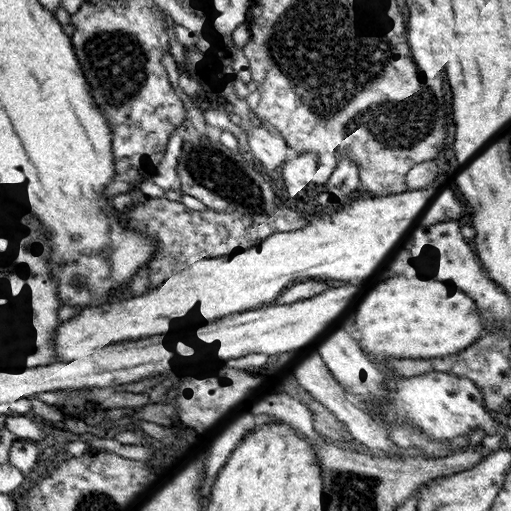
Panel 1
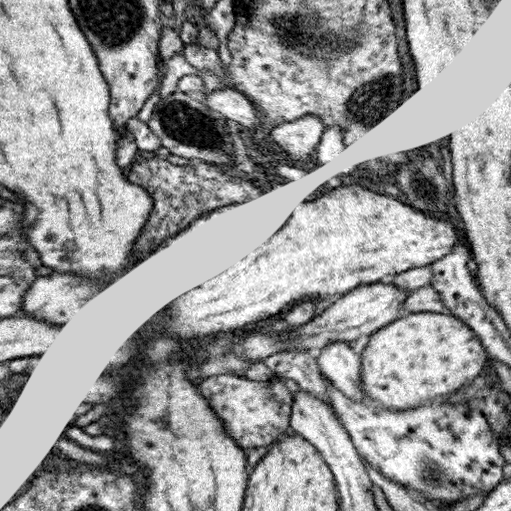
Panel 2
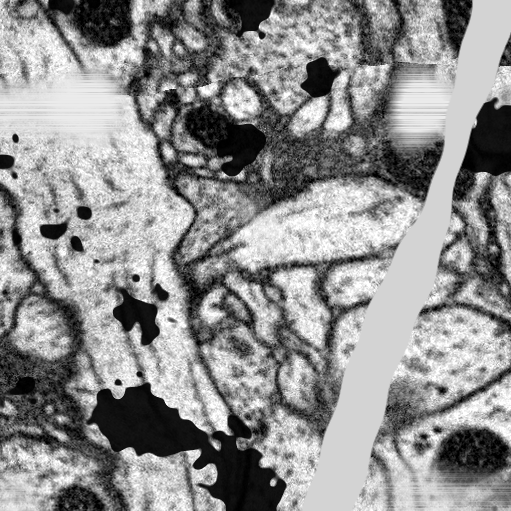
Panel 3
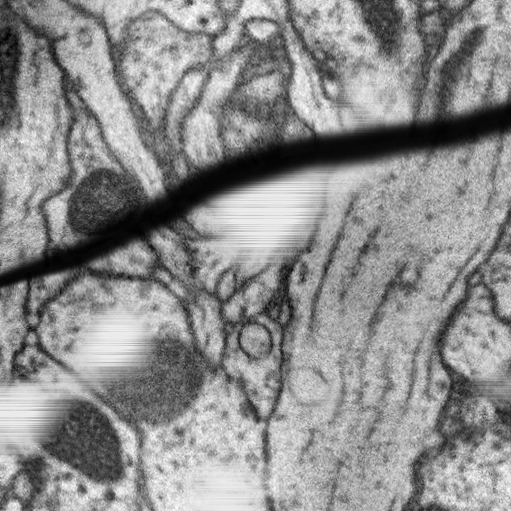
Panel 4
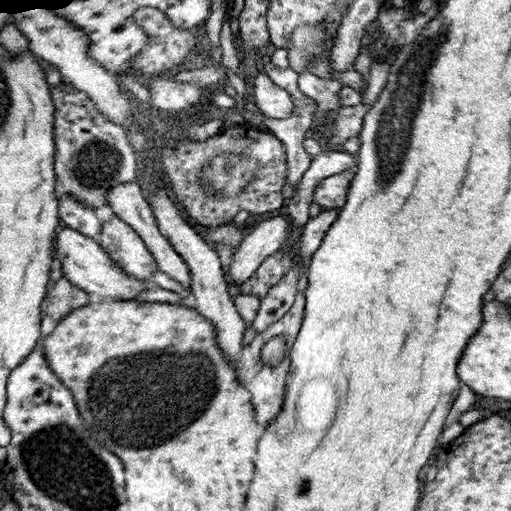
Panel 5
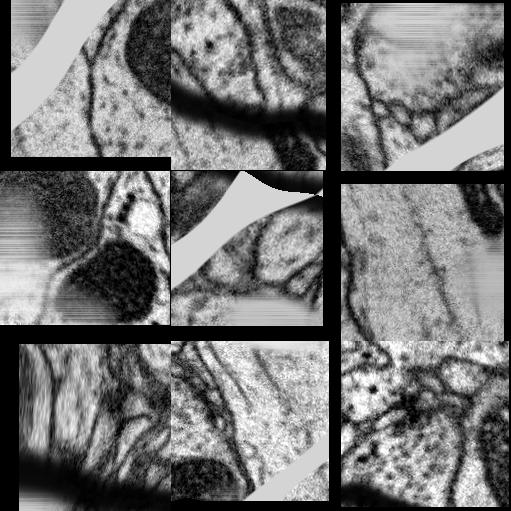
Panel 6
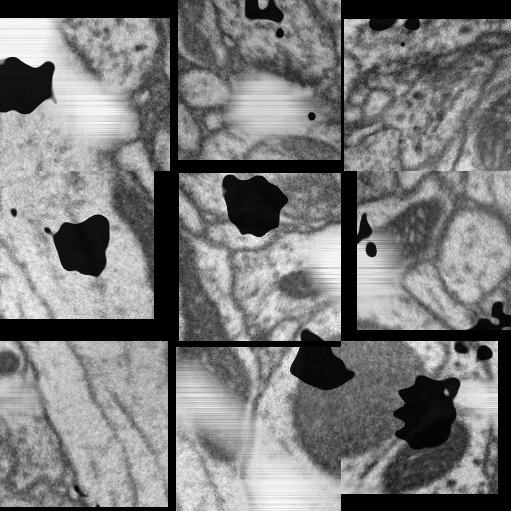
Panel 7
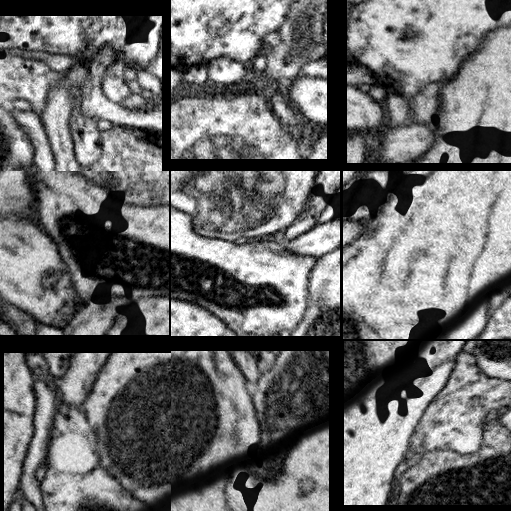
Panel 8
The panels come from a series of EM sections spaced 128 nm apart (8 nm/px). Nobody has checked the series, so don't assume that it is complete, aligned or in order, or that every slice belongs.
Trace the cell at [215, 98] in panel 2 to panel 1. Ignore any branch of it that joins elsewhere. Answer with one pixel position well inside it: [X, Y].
[269, 146]

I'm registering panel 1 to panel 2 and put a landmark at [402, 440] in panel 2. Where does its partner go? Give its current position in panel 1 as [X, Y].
[398, 405]

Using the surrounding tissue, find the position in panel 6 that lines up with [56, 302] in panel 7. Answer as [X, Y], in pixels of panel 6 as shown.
[404, 295]

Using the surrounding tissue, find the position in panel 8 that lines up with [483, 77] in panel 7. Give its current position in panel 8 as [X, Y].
[31, 89]

